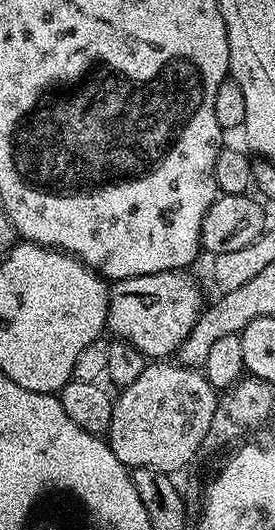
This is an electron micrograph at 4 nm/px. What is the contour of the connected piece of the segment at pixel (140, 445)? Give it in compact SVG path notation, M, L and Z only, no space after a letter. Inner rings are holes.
M149 362L146 363L143 374L131 382L131 386L120 389L119 395L113 401L111 426L107 433L109 449L123 462L125 467L150 468L170 474L184 469L199 450L203 438L207 438L207 430L211 430L211 418L215 418L218 393L207 382L204 371L188 368L180 362Z

